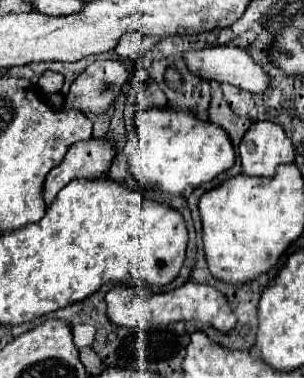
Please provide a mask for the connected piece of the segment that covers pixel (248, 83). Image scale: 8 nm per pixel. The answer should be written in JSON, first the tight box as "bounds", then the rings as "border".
{"bounds":[184,45,270,93],"border":[[[220,45],[200,51],[188,49],[184,51],[184,63],[190,73],[202,79],[230,83],[250,93],[264,93],[270,85],[270,77],[240,47]]]}

